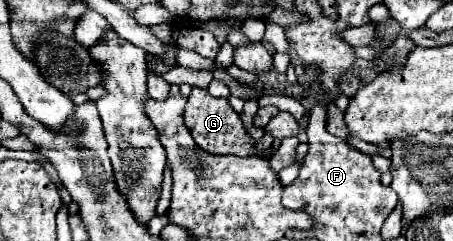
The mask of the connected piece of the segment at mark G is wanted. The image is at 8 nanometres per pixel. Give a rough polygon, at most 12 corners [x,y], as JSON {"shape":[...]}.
{"shape":[[192,87],[184,123],[214,155],[256,155],[224,97]]}

